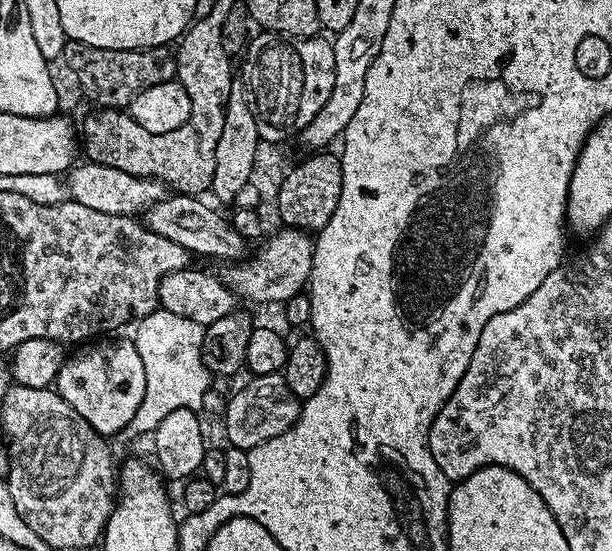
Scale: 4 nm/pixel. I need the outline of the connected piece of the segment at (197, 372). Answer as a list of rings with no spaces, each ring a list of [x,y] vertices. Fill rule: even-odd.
[[[160,310],[138,320],[136,327],[133,342],[137,353],[141,353],[141,365],[145,365],[145,397],[137,413],[133,413],[133,421],[121,432],[122,438],[127,439],[150,436],[175,409],[198,412],[213,382],[211,370],[203,360],[204,324]]]

